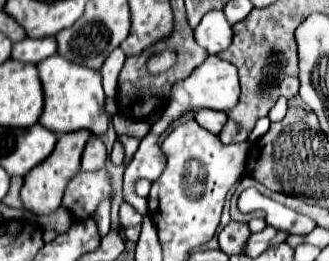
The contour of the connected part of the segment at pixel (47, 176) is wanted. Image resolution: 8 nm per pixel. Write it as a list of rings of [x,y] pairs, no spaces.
[[[85,129],[61,135],[53,153],[41,165],[37,165],[37,169],[33,169],[25,175],[25,183],[21,189],[21,201],[27,211],[31,211],[35,215],[49,215],[61,205],[61,193],[65,191],[65,181],[69,181],[69,177],[73,177],[73,173],[77,173],[79,163],[81,163],[81,153],[83,153],[83,147],[85,147],[89,135],[91,133]]]

